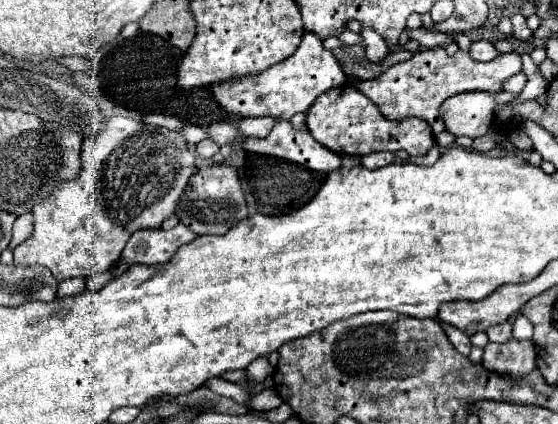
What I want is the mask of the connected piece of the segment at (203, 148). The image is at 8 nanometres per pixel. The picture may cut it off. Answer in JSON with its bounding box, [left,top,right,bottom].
[195,139,219,157]

